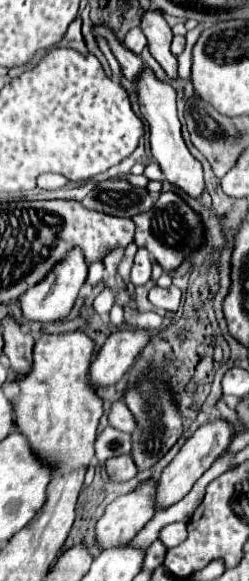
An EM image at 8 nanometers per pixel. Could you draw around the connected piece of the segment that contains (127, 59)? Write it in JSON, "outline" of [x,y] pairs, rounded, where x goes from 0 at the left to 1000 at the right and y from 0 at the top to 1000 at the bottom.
{"outline":[[[386,46],[386,50],[394,50],[402,60],[418,60],[418,64],[434,67],[442,84],[450,84],[458,98],[474,102],[498,133],[506,133],[514,139],[546,139],[546,136],[562,133],[562,126],[586,119],[578,105],[570,105],[562,98],[546,98],[538,91],[514,91],[514,84],[506,84],[474,67],[466,67],[458,57],[442,57],[442,50],[426,50],[426,46]]]}

